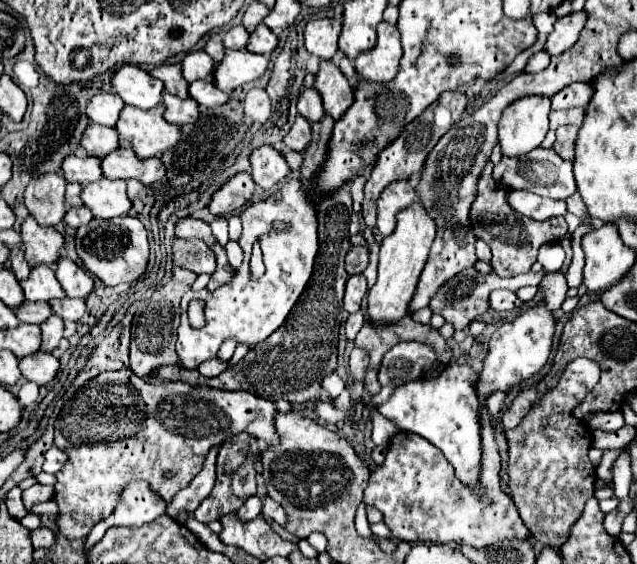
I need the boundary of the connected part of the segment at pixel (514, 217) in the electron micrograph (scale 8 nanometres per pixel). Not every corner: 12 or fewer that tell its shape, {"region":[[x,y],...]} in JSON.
{"region":[[478,181],[470,221],[492,249],[494,271],[530,271],[544,243],[568,233],[564,217],[544,223],[512,211],[508,188]]}

